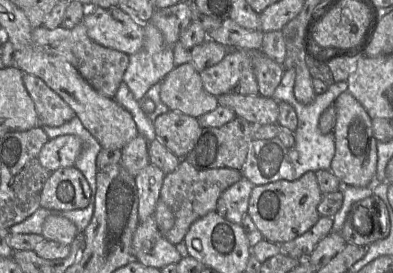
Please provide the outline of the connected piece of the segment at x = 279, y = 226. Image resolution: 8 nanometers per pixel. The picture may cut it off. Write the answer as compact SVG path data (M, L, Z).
M306 172L295 181L278 180L252 189L247 214L263 238L273 243L289 242L311 229L318 221L318 204L323 194L315 172Z

